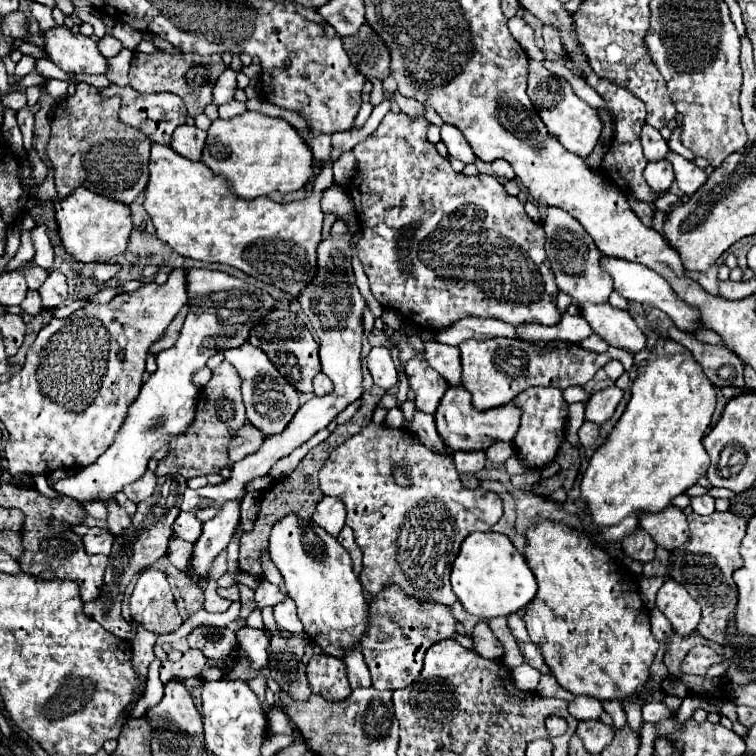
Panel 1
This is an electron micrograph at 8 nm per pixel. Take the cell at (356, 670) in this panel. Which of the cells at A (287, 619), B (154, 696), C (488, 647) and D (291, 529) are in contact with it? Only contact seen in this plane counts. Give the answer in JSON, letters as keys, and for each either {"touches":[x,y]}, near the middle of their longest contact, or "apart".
{"A":"apart","B":"apart","C":"apart","D":{"touches":[350,650]}}

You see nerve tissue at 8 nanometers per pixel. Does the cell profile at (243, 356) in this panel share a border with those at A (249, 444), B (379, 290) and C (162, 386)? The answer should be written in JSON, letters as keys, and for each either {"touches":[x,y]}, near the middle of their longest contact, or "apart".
{"A":{"touches":[258,429]},"B":"apart","C":{"touches":[234,347]}}

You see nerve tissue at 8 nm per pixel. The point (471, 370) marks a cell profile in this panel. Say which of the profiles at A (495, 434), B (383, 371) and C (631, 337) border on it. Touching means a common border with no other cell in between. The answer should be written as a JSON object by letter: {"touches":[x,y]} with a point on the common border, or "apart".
{"A":{"touches":[482,410]},"B":"apart","C":{"touches":[622,349]}}

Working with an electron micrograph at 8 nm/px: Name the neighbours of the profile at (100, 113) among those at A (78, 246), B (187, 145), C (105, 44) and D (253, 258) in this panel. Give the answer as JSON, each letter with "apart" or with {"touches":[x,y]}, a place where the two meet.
{"A":{"touches":[95,193]},"B":"apart","C":"apart","D":{"touches":[147,167]}}

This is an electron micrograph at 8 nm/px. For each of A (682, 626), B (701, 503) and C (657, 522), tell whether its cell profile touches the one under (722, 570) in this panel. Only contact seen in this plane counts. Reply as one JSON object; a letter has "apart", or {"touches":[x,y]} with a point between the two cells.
{"A":{"touches":[691,596]},"B":{"touches":[703,514]},"C":{"touches":[688,535]}}

